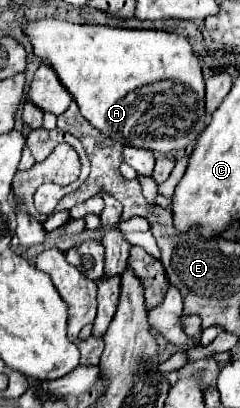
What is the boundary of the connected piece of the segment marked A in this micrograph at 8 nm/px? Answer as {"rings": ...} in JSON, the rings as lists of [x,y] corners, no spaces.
{"rings":[[[31,19],[25,21],[21,25],[23,33],[29,37],[31,47],[35,57],[39,57],[43,63],[47,63],[49,67],[53,67],[57,79],[61,81],[61,85],[71,93],[73,101],[79,105],[81,115],[101,133],[105,133],[107,137],[119,141],[121,145],[129,145],[129,147],[139,147],[139,149],[149,149],[155,153],[169,153],[169,151],[179,151],[183,147],[191,147],[195,143],[195,139],[199,137],[199,133],[205,127],[205,109],[203,109],[203,101],[205,101],[205,81],[201,75],[201,65],[199,59],[193,55],[193,49],[187,41],[187,37],[177,35],[177,33],[165,33],[165,31],[145,31],[145,29],[115,29],[115,27],[107,27],[107,25],[75,25],[75,23],[67,23],[67,21],[59,21],[59,19]]]}

